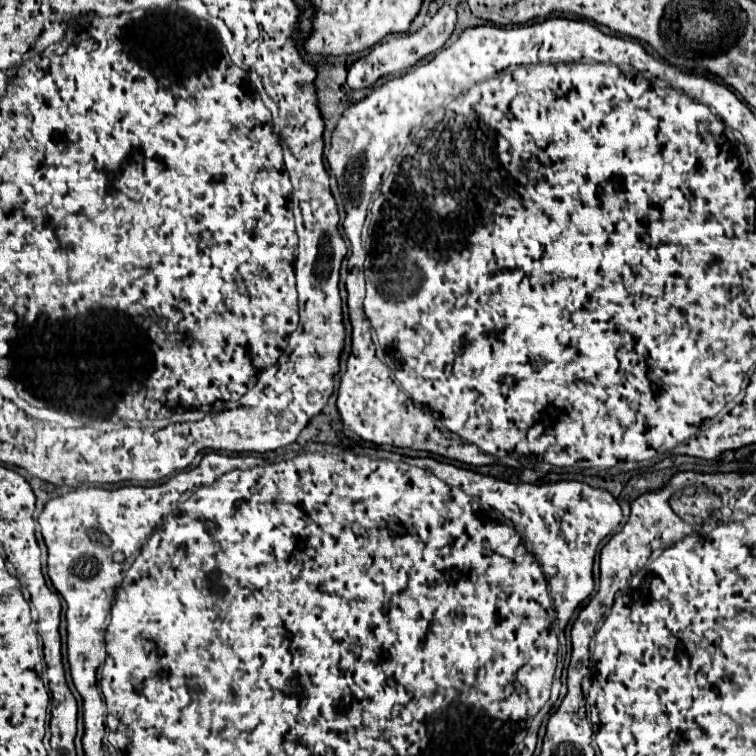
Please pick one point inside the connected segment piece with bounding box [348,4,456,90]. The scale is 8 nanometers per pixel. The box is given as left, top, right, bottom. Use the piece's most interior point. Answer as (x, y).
(402, 52)

